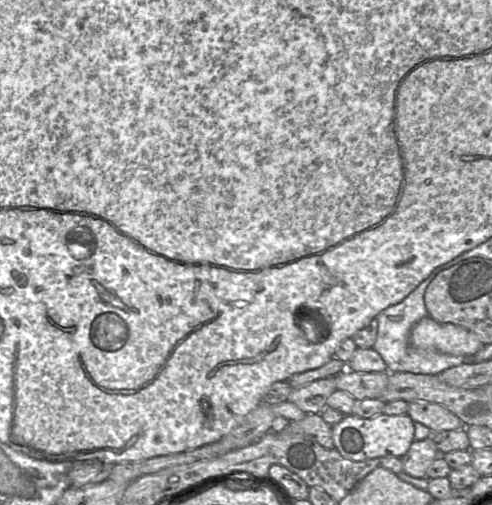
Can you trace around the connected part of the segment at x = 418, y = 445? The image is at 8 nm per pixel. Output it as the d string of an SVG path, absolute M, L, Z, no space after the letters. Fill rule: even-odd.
M431 437L413 441L401 458L403 472L414 478L425 478L428 468L439 456L441 453Z

